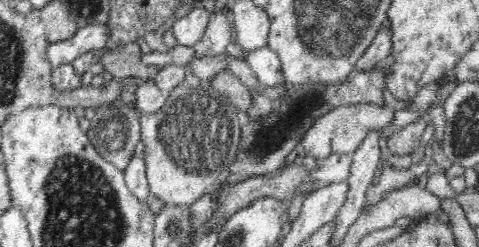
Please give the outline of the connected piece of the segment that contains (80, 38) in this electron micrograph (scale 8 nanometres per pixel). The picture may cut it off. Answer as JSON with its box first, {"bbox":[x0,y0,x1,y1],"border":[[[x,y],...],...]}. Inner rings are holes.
{"bbox":[47,24,109,69],"border":[[[90,24],[79,27],[76,33],[64,41],[50,42],[47,47],[47,58],[56,69],[70,64],[79,55],[86,52],[104,52],[109,42],[107,24]]]}

